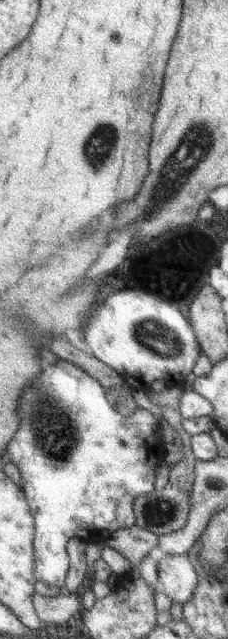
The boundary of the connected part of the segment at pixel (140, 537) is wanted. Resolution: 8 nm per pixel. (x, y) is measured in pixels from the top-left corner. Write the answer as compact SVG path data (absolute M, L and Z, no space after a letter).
M133 526L113 532L105 544L121 553L132 564L131 571L134 571L141 560L159 546L158 537L151 531Z

